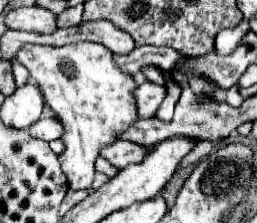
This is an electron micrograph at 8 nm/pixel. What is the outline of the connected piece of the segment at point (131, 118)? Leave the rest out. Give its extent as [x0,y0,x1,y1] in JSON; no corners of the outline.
[16,41,138,189]

